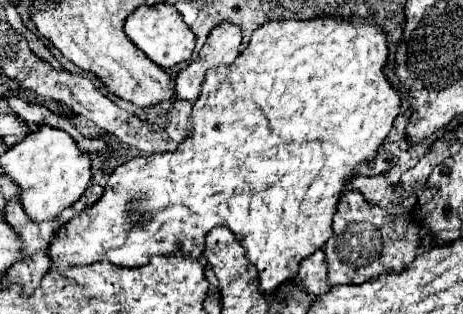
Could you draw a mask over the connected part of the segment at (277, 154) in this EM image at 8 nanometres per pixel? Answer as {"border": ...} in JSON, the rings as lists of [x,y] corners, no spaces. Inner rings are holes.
{"border":[[[315,18],[315,20],[285,20],[285,22],[267,22],[257,28],[247,44],[247,48],[237,56],[237,60],[229,66],[211,68],[201,84],[201,94],[193,104],[189,116],[189,136],[179,144],[177,152],[161,152],[151,156],[133,158],[113,170],[109,176],[109,184],[105,186],[103,196],[81,214],[73,216],[65,226],[61,226],[49,242],[47,256],[53,264],[73,264],[73,266],[89,266],[99,260],[107,260],[115,266],[135,268],[143,266],[155,254],[171,254],[183,258],[199,258],[205,246],[205,234],[215,226],[227,226],[241,246],[247,252],[247,260],[259,270],[259,288],[265,294],[271,294],[281,282],[297,278],[297,266],[303,258],[313,254],[317,248],[323,248],[325,242],[333,234],[333,216],[337,212],[337,200],[341,196],[341,188],[353,170],[373,158],[387,138],[395,116],[399,114],[399,94],[391,88],[387,78],[381,74],[387,62],[387,40],[385,32],[377,26],[363,24],[359,18],[355,20],[333,20],[333,18]]]}

